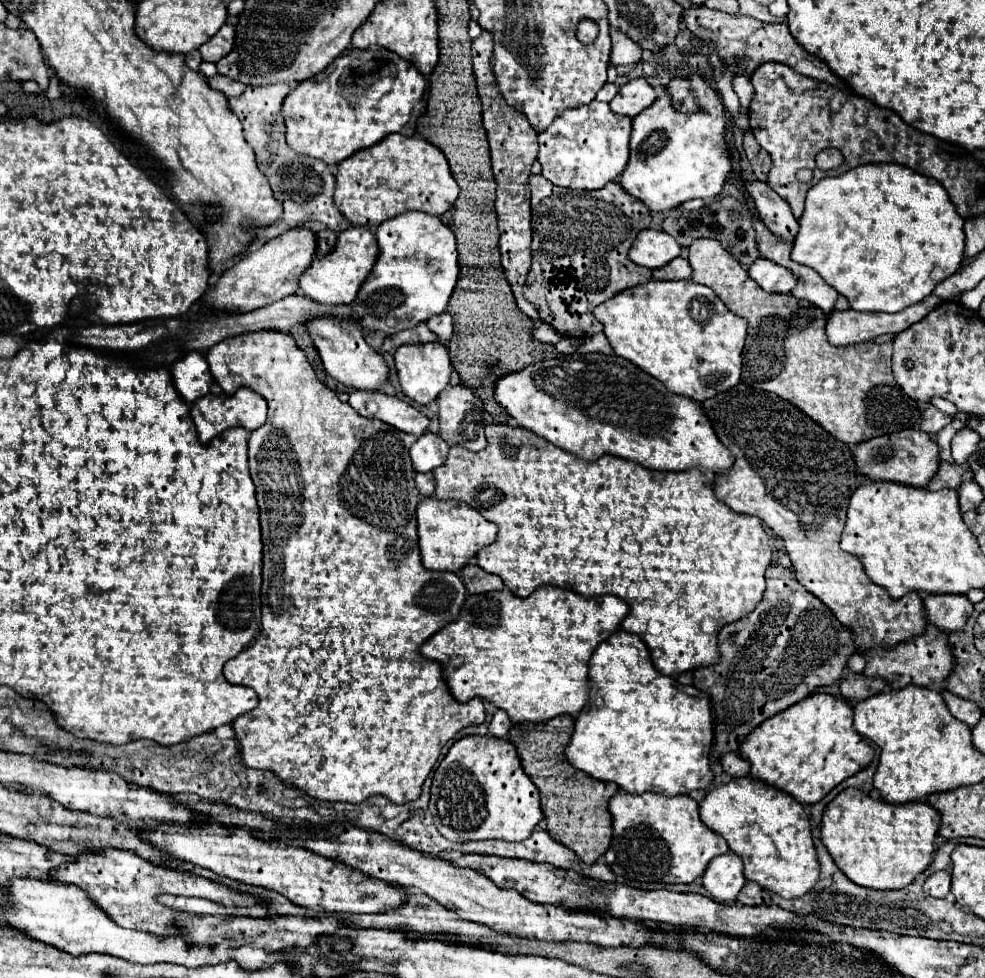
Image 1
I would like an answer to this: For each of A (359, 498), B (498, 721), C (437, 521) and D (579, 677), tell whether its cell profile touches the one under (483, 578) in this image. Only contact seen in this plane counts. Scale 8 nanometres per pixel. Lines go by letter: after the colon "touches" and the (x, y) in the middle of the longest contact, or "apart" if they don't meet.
A: touches (462, 582)
B: apart
C: touches (464, 565)
D: touches (486, 592)

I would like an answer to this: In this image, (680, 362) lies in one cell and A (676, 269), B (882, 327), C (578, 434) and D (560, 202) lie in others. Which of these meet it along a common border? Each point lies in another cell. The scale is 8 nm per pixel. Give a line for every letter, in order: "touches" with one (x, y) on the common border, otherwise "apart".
A: touches (670, 279)
B: apart
C: touches (656, 378)
D: touches (611, 298)

